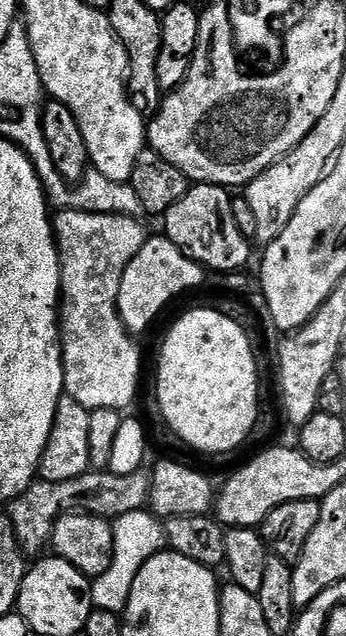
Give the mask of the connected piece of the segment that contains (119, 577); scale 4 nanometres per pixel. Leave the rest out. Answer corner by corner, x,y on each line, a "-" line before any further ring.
142,509
135,513
123,513
123,517
112,520
115,545
111,565
107,571
92,580
93,606
98,611
110,611
121,615
131,597
131,585
135,585
135,577
139,577
139,569
151,561
161,551
166,550
165,524
152,510

